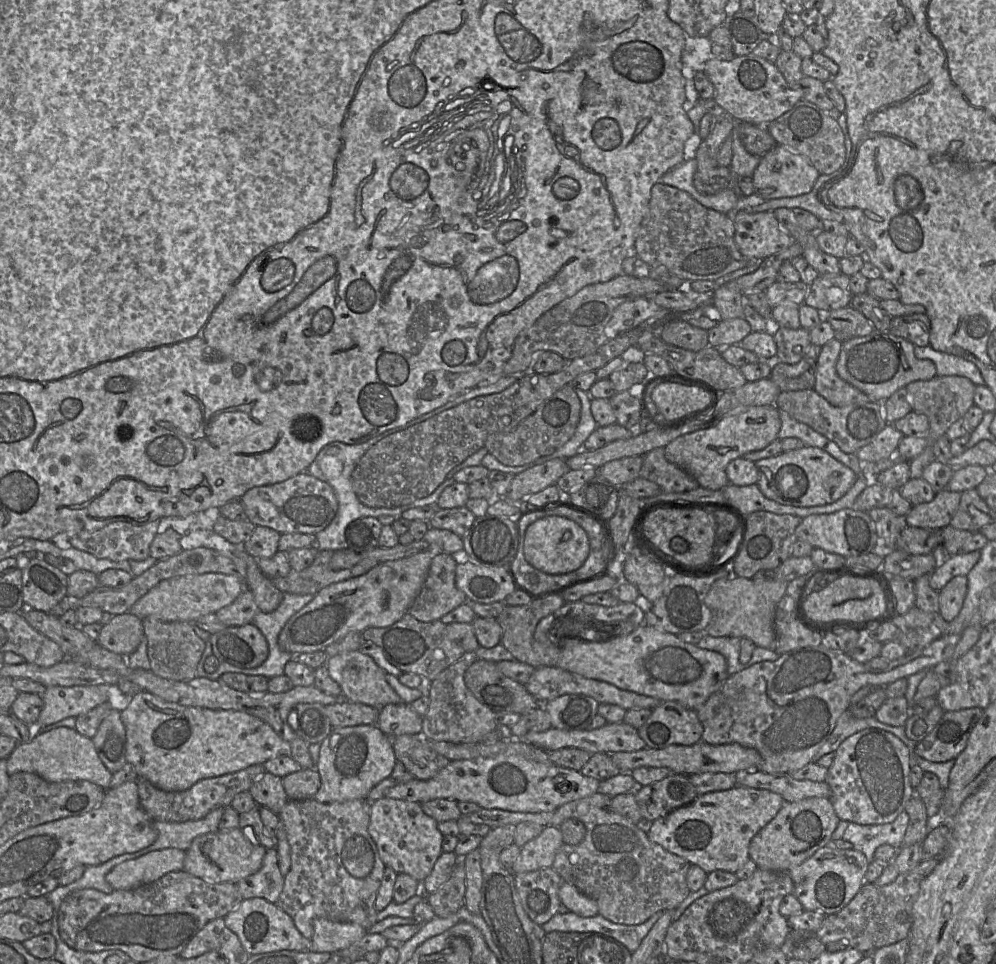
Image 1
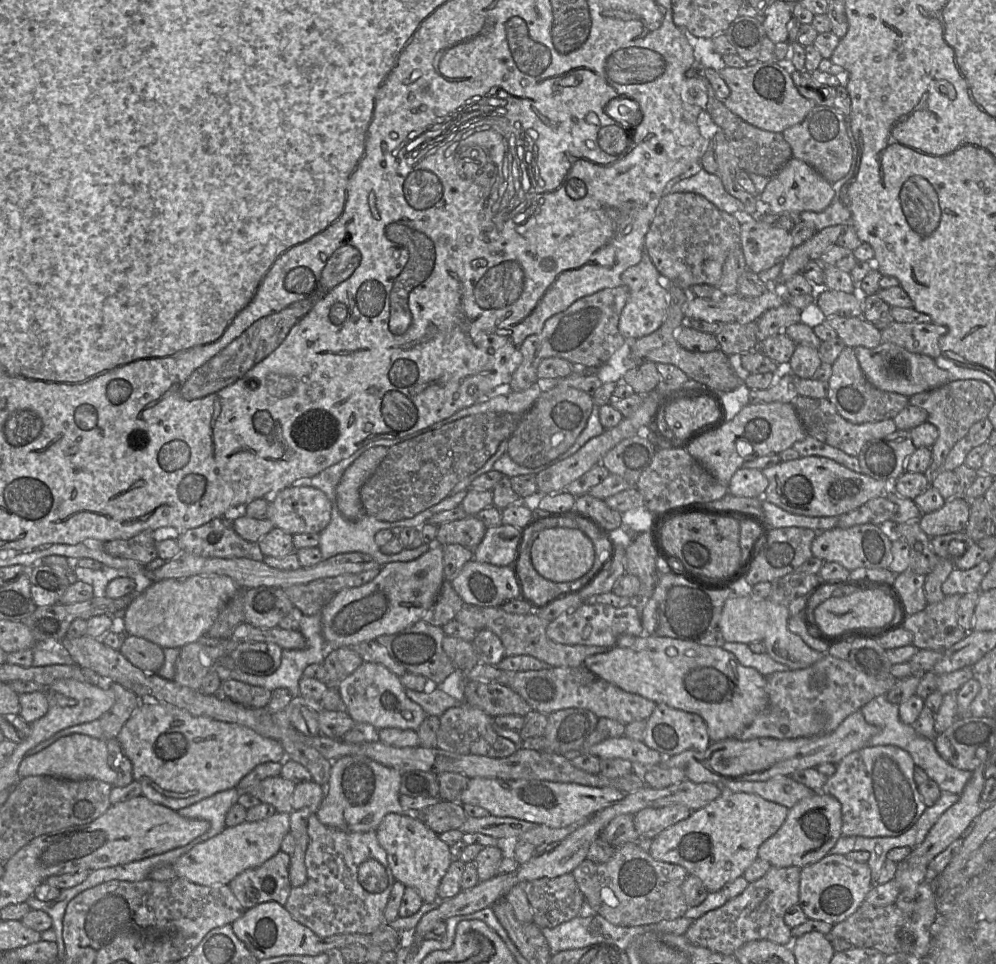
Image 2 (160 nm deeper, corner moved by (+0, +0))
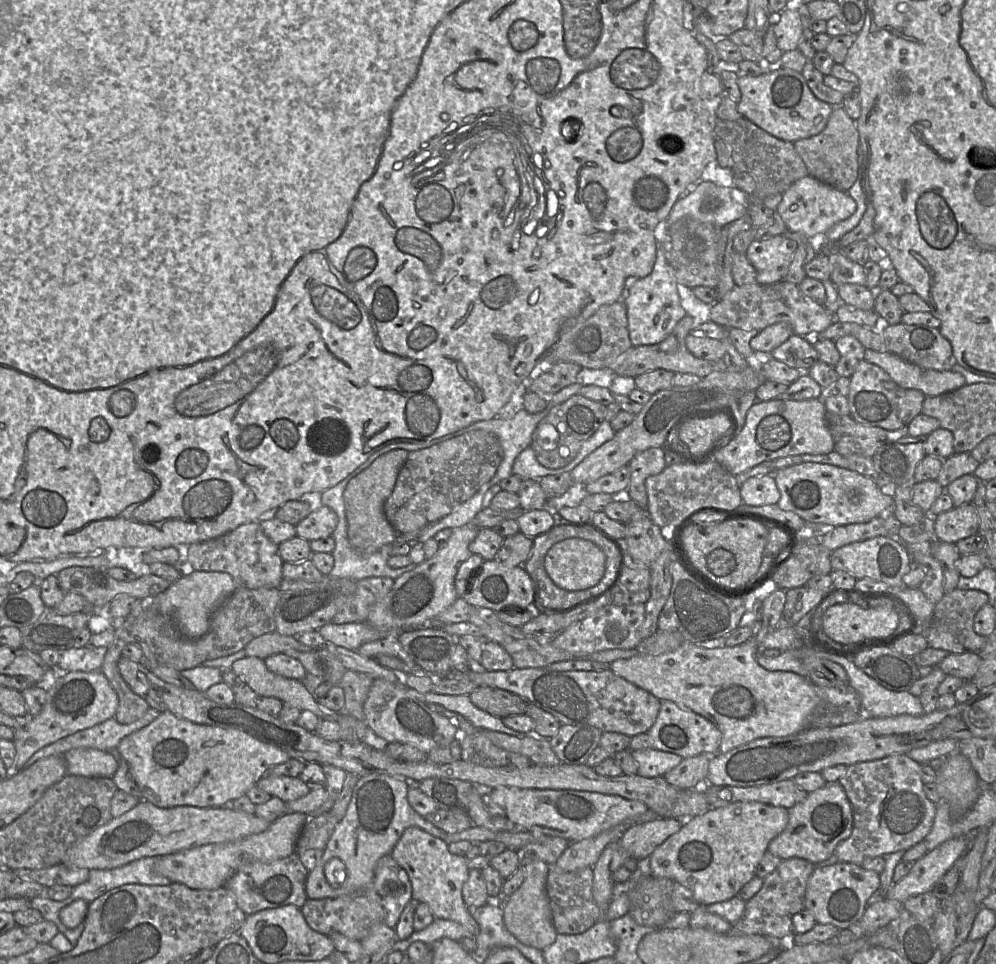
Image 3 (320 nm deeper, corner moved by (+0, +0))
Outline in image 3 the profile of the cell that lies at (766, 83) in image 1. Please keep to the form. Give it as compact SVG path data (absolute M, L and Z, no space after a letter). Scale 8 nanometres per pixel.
M781 67L759 76L739 74L737 83L741 92L738 112L770 135L792 143L819 134L833 110L815 97L800 72L791 69Z

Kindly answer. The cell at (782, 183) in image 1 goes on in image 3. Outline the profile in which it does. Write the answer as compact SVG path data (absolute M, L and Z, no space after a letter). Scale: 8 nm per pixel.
M807 175L795 181L783 194L777 207L777 215L786 227L808 238L825 234L840 221L849 218L856 210L855 200L847 192L827 185Z

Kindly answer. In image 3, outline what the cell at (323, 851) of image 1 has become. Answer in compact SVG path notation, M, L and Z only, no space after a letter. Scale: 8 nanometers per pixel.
M389 854L377 862L373 880L363 890L338 898L308 898L300 909L314 931L324 935L338 932L361 941L375 924L383 923L395 929L403 909L412 898L412 886L406 871Z

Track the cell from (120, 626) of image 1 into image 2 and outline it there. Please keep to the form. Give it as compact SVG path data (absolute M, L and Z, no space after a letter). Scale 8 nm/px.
M126 635L119 652L135 667L157 674L164 664L164 650L157 644L134 635Z

